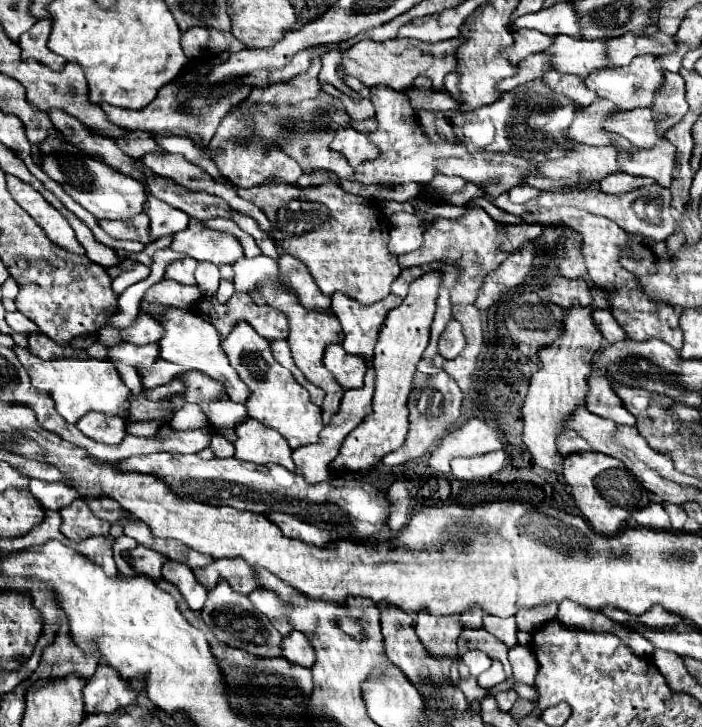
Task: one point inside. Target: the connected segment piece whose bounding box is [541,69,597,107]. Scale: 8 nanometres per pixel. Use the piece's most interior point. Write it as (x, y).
(573, 87)

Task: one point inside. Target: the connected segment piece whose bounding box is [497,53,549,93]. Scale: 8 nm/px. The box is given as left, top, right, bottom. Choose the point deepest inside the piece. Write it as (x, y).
(533, 67)

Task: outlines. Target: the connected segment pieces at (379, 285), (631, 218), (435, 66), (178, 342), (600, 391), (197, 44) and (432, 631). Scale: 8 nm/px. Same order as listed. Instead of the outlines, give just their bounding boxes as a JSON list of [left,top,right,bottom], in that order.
[[237,181,401,305],[515,185,677,241],[341,37,463,91],[141,301,251,403],[585,375,635,425],[181,27,209,59],[417,611,463,661]]

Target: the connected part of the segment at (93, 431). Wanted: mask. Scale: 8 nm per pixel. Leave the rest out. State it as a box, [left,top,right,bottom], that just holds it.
[77,411,127,443]

